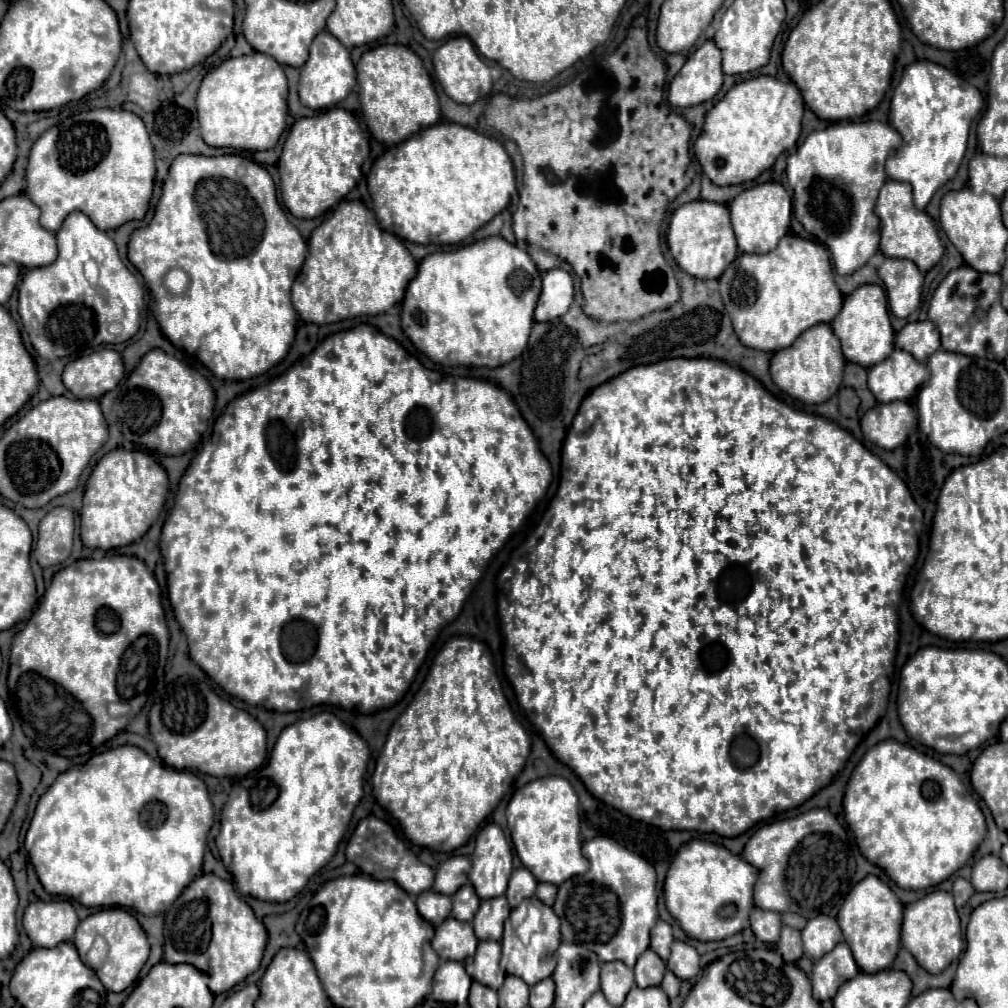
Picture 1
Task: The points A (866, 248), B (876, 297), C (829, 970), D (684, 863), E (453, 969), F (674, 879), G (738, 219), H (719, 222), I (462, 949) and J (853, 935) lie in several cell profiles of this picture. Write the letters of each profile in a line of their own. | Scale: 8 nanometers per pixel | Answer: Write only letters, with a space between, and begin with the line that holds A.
A
B
C
D F
E
G
H
I
J

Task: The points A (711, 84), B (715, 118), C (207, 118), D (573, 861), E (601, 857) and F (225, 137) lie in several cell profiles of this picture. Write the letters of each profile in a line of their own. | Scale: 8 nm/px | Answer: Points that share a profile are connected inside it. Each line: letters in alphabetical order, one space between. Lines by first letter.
A
B
C F
D
E

